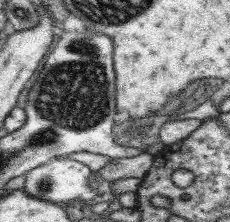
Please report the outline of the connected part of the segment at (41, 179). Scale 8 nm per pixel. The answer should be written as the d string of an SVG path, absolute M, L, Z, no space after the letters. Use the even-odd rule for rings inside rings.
M53 159L25 174L23 190L33 196L61 205L89 201L98 194L93 189L93 170L77 160Z

